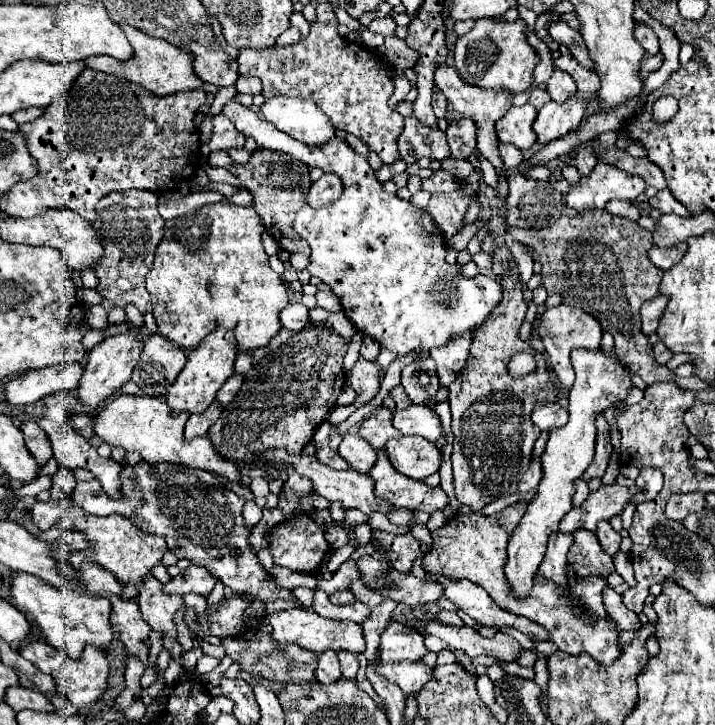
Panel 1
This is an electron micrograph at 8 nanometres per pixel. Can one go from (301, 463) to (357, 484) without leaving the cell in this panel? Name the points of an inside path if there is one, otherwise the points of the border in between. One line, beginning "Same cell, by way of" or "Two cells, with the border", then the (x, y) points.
Same cell, by way of (331, 474), (355, 480)

